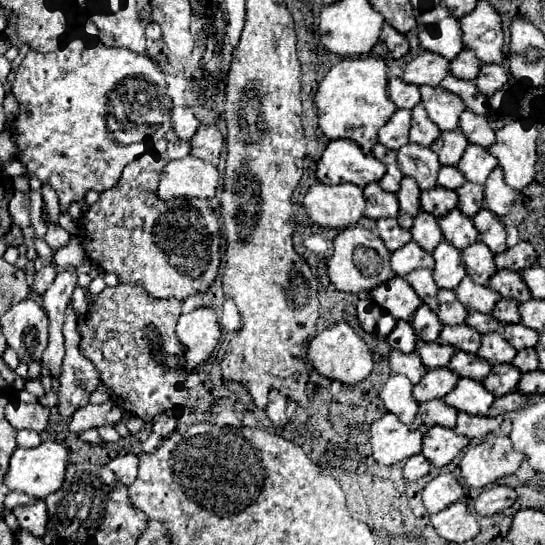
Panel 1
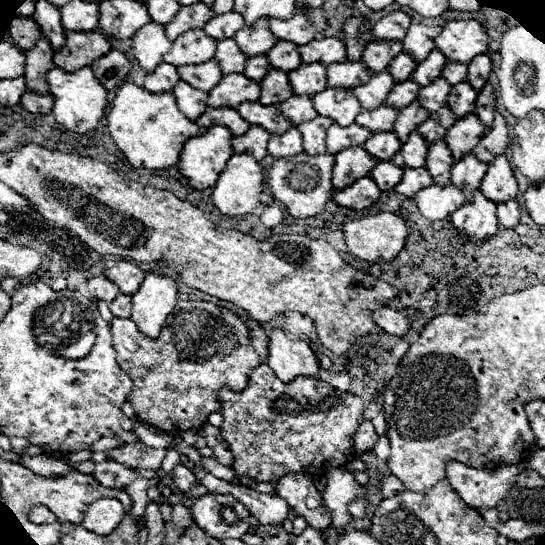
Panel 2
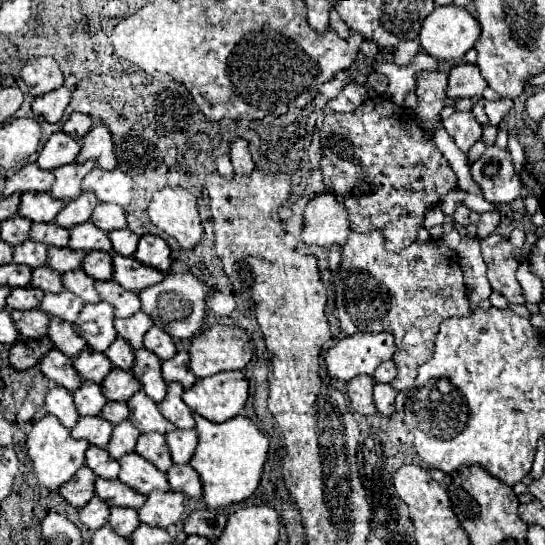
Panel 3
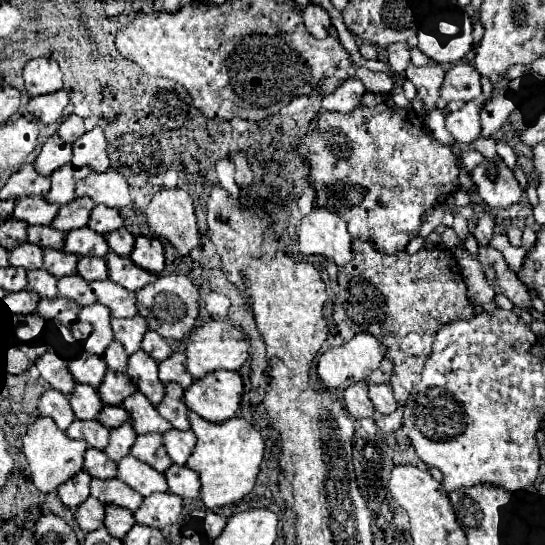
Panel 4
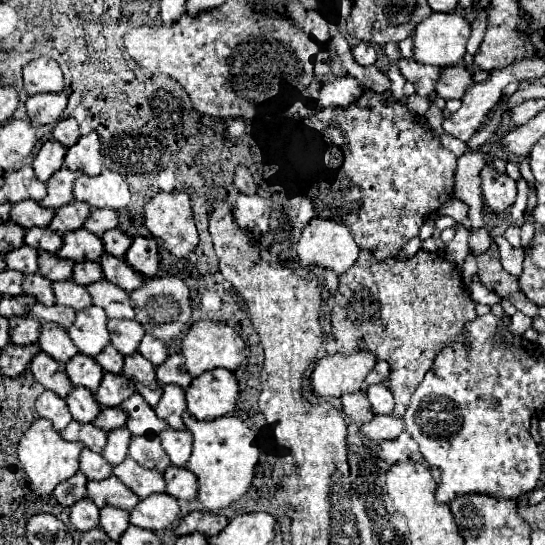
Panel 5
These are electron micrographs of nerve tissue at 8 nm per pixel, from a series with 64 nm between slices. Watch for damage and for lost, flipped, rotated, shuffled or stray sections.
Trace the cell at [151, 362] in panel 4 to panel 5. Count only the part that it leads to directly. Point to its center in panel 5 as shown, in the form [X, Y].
[142, 372]

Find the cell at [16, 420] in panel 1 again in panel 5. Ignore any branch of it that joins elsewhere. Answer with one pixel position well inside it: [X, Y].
[454, 82]

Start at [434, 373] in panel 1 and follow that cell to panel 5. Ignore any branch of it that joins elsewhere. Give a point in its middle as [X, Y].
[69, 218]

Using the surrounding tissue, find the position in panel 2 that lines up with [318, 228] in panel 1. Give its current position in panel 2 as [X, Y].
[250, 213]

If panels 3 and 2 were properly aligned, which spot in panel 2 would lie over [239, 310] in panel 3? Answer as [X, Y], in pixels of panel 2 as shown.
[263, 223]

